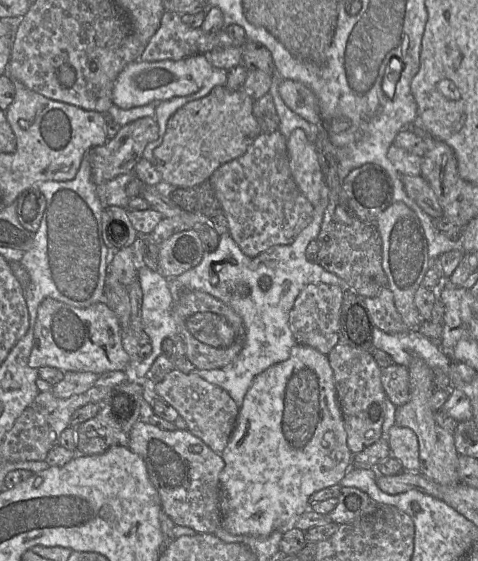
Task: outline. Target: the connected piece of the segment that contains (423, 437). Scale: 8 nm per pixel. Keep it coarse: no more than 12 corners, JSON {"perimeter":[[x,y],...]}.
{"perimeter":[[414,357],[410,398],[395,424],[418,438],[420,472],[458,484],[459,454],[451,433],[435,421],[433,370]]}

